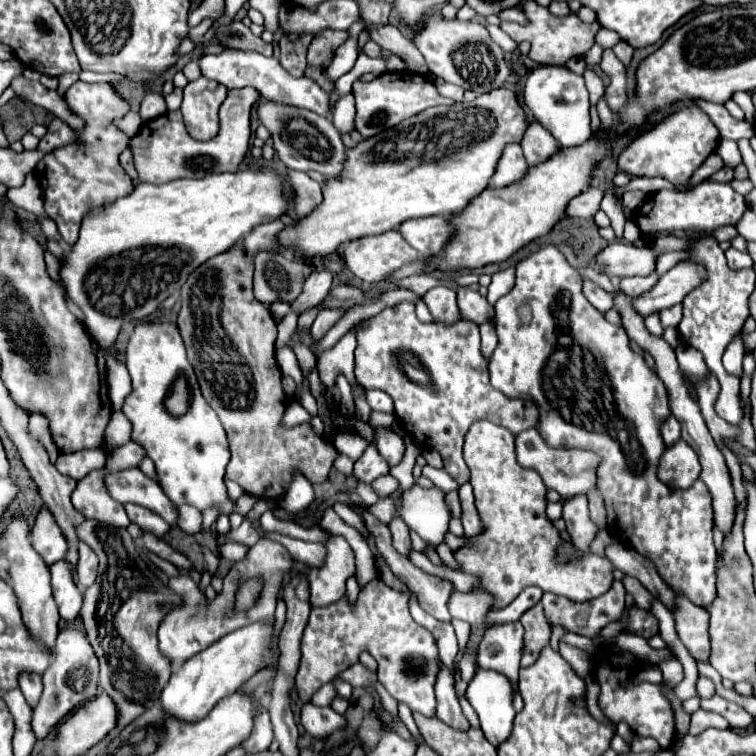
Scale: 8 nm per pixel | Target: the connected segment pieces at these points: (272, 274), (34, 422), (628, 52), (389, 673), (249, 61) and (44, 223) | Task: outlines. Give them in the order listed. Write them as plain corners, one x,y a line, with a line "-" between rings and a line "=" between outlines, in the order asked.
258,252
254,258
254,296
256,300
270,304
272,300
296,300
296,296
302,292
302,284
306,280
306,276
312,272
312,268
302,262
302,260
294,260
294,258
286,258
284,254
278,252
=
32,414
30,416
30,432
46,446
46,450
50,454
50,460
56,460
58,454
60,454
60,450
58,450
58,446
54,446
54,440
52,440
52,434
48,430
46,418
42,418
40,414
=
620,40
612,50
614,50
614,54
622,60
622,64
624,64
624,66
630,66
632,56
634,56
634,48
632,48
630,44
626,44
624,40
=
374,578
366,584
366,588
360,590
358,600
354,606
348,604
346,598
334,602
326,608
312,608
310,622
302,636
302,660
296,674
296,690
304,702
310,700
310,696
324,684
332,682
334,676
356,664
362,650
368,650
376,662
378,662
378,680
386,686
386,690
398,700
408,704
412,710
418,710
420,714
434,716
436,710
436,698
434,698
434,682
438,674
438,648
434,636
414,622
408,610
408,596
402,592
396,592
388,588
382,580
=
226,48
222,54
202,56
198,60
198,64
200,64
202,76
226,86
228,90
252,86
262,94
264,100
274,100
274,102
284,102
284,104
296,106
296,108
306,108
306,110
312,110
320,116
326,116
326,118
330,118
330,114
332,114
330,112
330,96
326,98
326,92
314,80
290,76
276,58
266,58
258,52
238,52
238,50
=
50,218
40,220
40,228
42,228
42,232
46,234
46,238
52,238
52,240
56,240
56,242
62,244
62,238
60,238
60,234
58,234
58,228
56,228
54,220
50,220

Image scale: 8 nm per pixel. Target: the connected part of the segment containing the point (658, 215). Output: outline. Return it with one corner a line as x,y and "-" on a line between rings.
704,180
690,192
674,192
674,190
660,190
644,206
634,212
634,222
638,224
644,236
664,230
712,230
726,224
734,224
740,220
744,210
748,208
744,196
736,194
730,184
718,184

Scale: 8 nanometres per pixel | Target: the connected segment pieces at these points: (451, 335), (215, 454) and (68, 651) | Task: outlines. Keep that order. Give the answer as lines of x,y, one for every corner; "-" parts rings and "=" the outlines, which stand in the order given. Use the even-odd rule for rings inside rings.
398,304
394,308
386,308
374,318
368,318
360,324
354,326
356,330
356,380
366,388
366,390
382,390
392,396
396,416
402,424
402,428
420,442
420,446
428,446
440,452
444,460
444,470
454,476
456,482
466,484
470,478
470,471
463,458
464,436
472,422
476,420
490,420
498,426
508,428
514,434
520,434
522,430
536,428
538,424
538,406
530,400
510,400
498,390
490,386
488,378
488,360
482,358
480,352
480,334
478,326
468,320
460,320
456,324
442,324
442,322
432,322
424,324
416,318
414,304
-
408,358
416,358
422,368
430,376
430,384
422,386
412,382
406,372
402,370
402,362
=
172,322
136,324
134,334
130,336
130,342
126,346
126,368
132,378
132,392
126,396
122,404
122,412
132,422
132,440
138,442
146,450
146,456
154,462
158,484
162,484
164,494
176,506
190,504
198,510
218,506
222,514
230,514
234,508
234,502
228,498
226,486
224,486
224,472
230,462
226,432
222,430
222,424
218,416
214,414
214,410
208,406
208,402
200,394
200,386
186,358
186,350
184,350
184,342
180,338
178,326
=
68,626
58,634
52,664
42,674
42,682
44,692
38,706
34,708
32,718
32,730
36,734
36,740
44,740
48,732
54,726
58,726
74,708
82,706
84,702
92,700
98,694
98,658
80,630

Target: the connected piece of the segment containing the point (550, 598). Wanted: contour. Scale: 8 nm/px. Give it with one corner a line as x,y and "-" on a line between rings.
616,580
612,588
604,596
600,596
600,600
572,602
564,596
544,592
542,606
552,624
562,624
574,634
596,638
600,636
600,630
604,626
608,626
610,622
622,616
624,596
626,596
626,590
622,582

